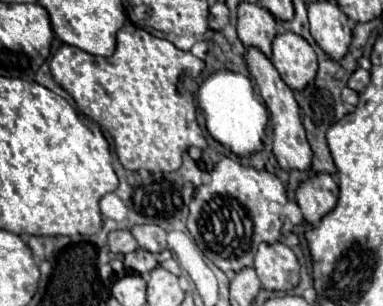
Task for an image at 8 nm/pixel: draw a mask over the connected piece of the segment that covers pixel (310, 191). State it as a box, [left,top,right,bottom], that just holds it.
[296,174,338,226]

